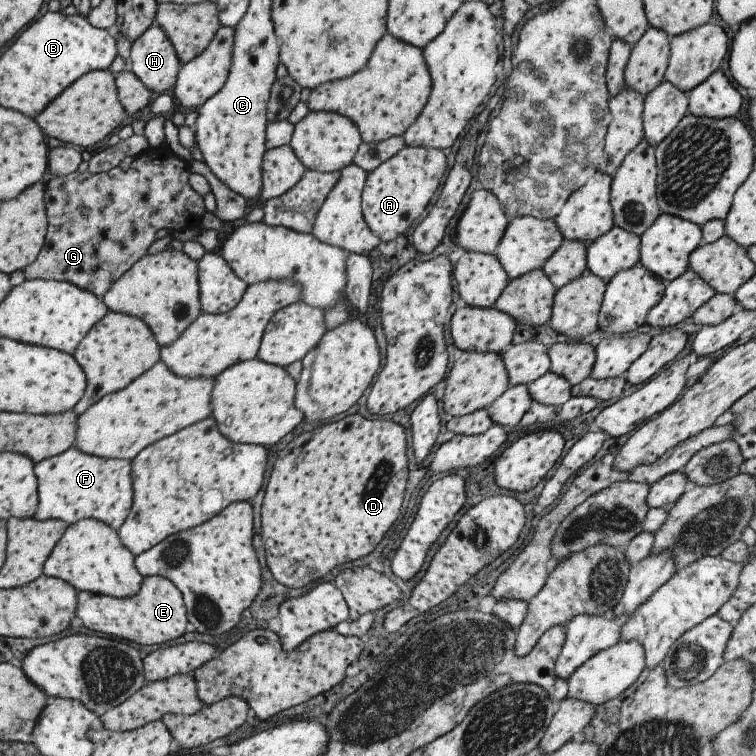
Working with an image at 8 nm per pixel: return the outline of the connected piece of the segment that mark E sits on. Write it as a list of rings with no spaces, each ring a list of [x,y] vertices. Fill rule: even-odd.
[[[159,575],[144,577],[140,591],[130,599],[79,592],[76,617],[94,632],[141,645],[166,644],[180,638],[190,629],[187,609],[180,590],[170,580]]]

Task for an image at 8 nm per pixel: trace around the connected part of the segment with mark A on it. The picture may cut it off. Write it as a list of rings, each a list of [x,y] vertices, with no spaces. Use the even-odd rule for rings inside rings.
[[[405,145],[398,154],[367,174],[361,210],[367,226],[381,241],[394,240],[410,229],[438,190],[446,168],[447,151]]]

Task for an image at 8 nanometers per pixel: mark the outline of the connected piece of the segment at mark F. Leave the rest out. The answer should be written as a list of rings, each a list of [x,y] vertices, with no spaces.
[[[75,447],[36,463],[33,470],[37,478],[39,504],[33,518],[38,521],[57,519],[68,525],[83,519],[95,519],[108,524],[117,532],[126,521],[133,502],[130,466],[131,462],[127,459],[104,459],[85,454]]]

